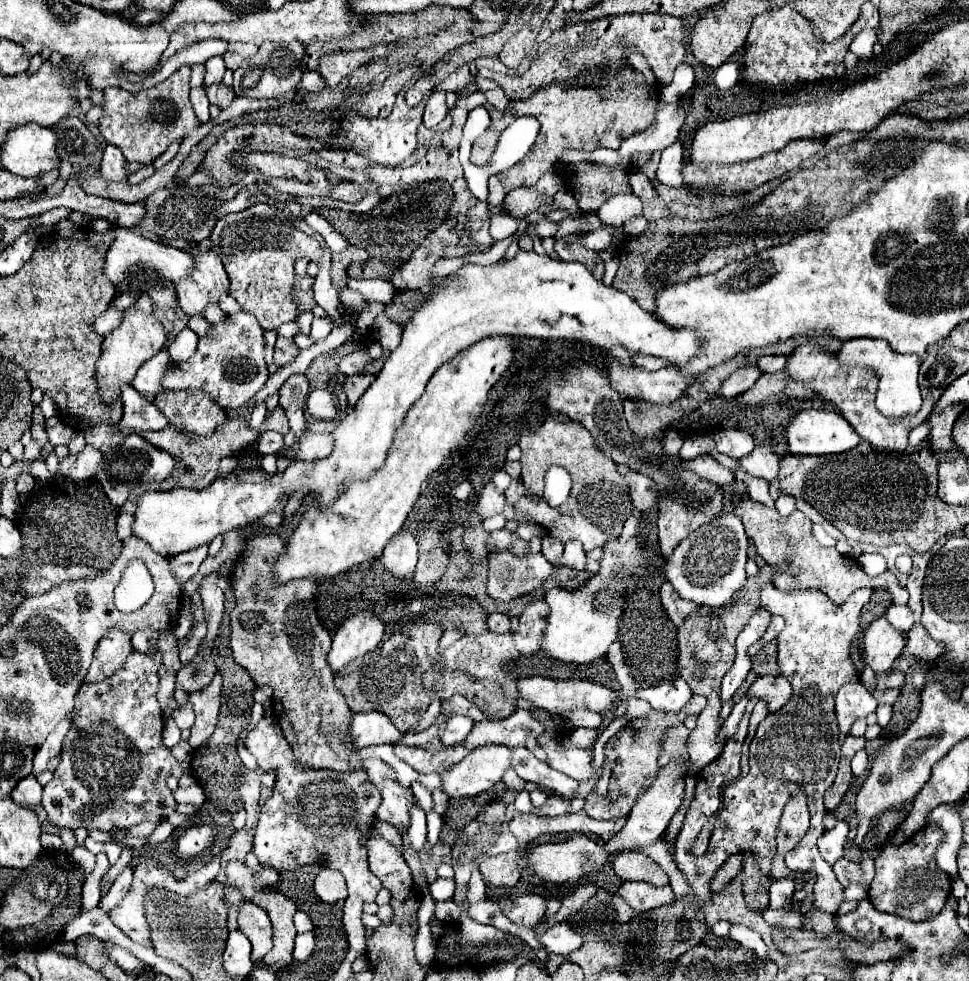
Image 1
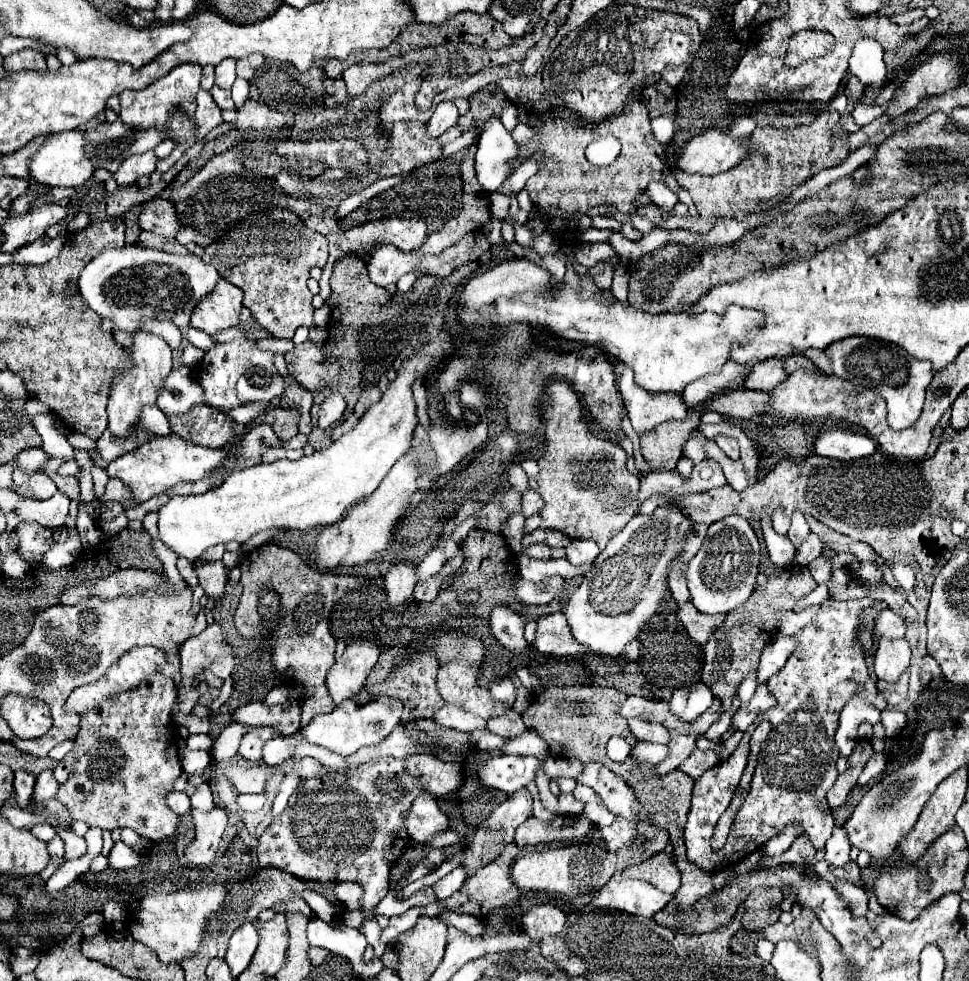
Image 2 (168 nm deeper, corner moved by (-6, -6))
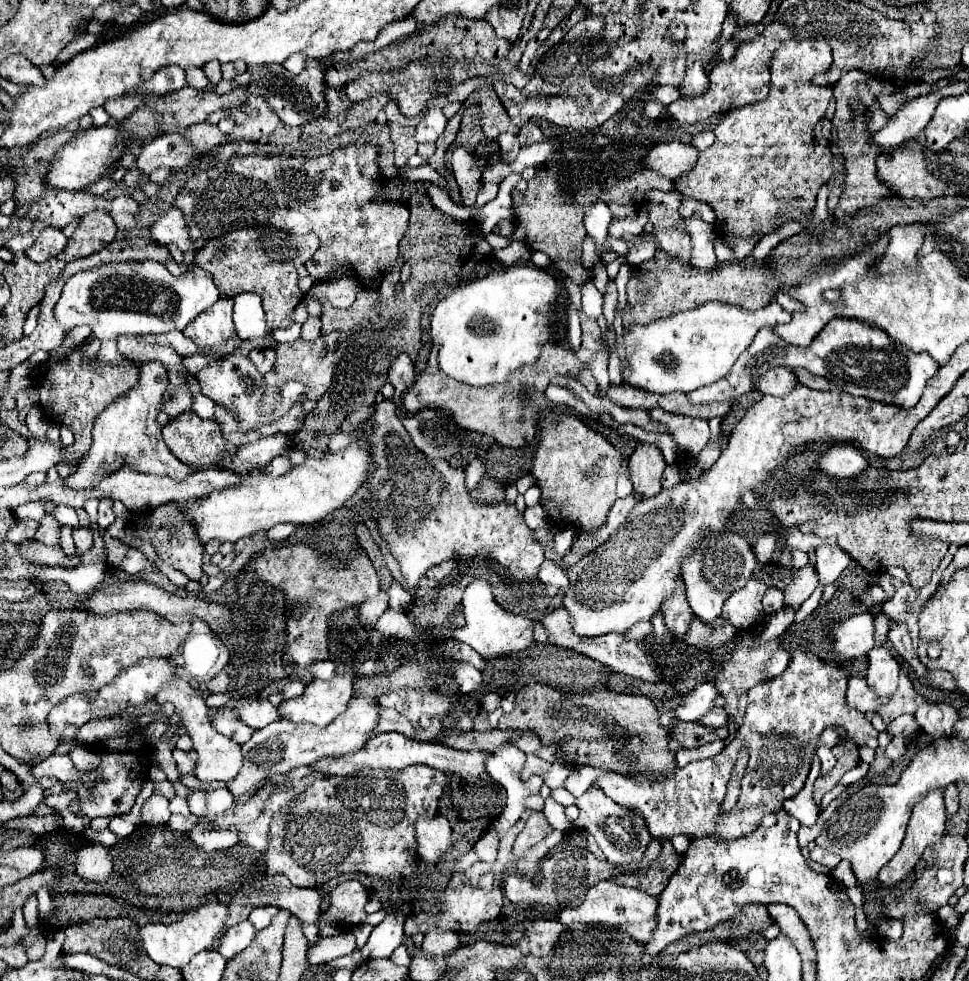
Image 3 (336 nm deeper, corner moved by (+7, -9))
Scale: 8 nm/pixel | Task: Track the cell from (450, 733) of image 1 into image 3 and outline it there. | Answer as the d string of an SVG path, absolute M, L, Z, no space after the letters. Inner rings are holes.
M506 745L506 749L494 751L494 755L486 761L486 769L490 777L498 781L507 793L506 806L493 822L500 838L520 819L525 810L526 799L538 795L542 787L540 775L530 775L526 779L522 777L524 763L526 763L526 755L514 745Z

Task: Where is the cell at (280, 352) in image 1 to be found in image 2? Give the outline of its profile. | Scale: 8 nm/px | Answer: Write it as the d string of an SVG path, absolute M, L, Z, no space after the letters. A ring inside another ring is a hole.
M309 340L287 352L285 362L287 372L311 392L329 384L339 372L339 364L335 360L325 358L323 348L317 348Z

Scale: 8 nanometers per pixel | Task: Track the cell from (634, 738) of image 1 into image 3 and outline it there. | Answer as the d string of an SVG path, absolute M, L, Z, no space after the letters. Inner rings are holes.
M718 697L716 707L700 723L708 725L708 727L726 727L728 725L728 713L726 713L724 705L726 705L726 701L722 697Z

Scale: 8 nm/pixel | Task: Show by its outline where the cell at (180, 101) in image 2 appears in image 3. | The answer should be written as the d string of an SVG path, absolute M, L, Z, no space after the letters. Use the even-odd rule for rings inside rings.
M170 65L170 67L160 69L158 73L154 73L154 77L152 77L150 81L146 81L146 85L142 85L142 89L138 89L138 91L166 95L166 93L174 93L174 91L178 91L178 89L182 89L182 87L186 87L186 75L184 75L184 69L182 69L182 67L176 67L176 65Z

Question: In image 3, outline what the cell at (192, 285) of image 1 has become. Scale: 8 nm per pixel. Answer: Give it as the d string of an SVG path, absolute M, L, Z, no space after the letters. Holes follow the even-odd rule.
M218 299L214 307L200 313L186 329L184 335L194 339L202 351L218 349L226 341L236 341L238 335L232 323L232 305L230 299Z

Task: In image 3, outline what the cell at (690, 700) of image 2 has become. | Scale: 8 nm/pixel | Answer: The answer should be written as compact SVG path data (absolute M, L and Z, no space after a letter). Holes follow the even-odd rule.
M714 683L698 685L692 693L684 697L684 703L674 709L674 713L682 721L700 721L706 713L710 713L710 709L714 709L714 701L718 695L720 691Z

